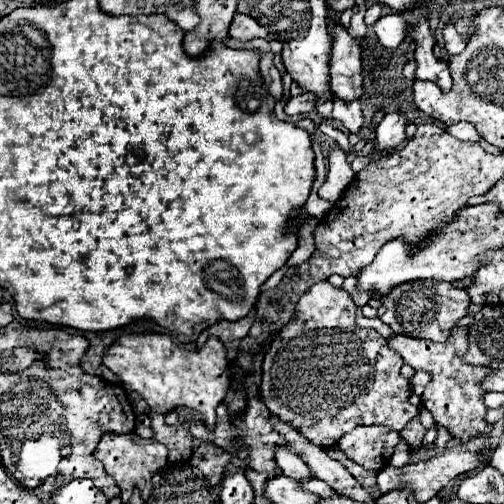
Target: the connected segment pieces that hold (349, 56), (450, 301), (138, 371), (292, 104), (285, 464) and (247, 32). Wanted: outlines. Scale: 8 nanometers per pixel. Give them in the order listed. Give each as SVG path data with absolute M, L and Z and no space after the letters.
M334 25L332 59L330 59L330 89L344 101L354 101L362 95L362 49L342 25Z
M408 281L406 285L392 289L390 297L382 301L386 307L384 315L380 317L386 325L392 327L394 333L422 337L430 341L444 341L450 335L450 329L458 319L466 315L466 307L470 297L464 289L454 287L452 283L426 283L426 281Z
M124 333L102 355L102 363L114 371L126 389L140 393L140 397L158 413L168 409L190 407L200 415L206 415L206 425L216 421L216 405L224 401L230 387L230 367L226 361L226 349L218 337L210 337L202 349L188 349L176 345L170 335L164 333Z
M302 93L302 95L292 95L286 105L284 111L288 115L296 115L296 113L304 113L304 111L312 111L314 109L314 95Z
M286 445L276 447L276 465L282 469L284 475L288 475L296 481L304 479L304 477L312 477L306 463L298 455L294 455Z
M236 13L234 19L232 19L232 25L230 25L230 35L238 41L250 41L250 39L256 39L256 37L262 37L262 39L272 39L270 33L258 25L250 15L242 15L242 13Z

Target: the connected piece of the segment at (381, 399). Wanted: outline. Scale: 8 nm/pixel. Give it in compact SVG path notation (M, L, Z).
M320 281L316 283L314 287L310 287L302 297L300 301L296 303L296 311L294 311L294 321L290 321L288 325L284 325L280 329L280 333L276 333L274 341L270 343L266 355L264 355L264 363L262 363L262 385L260 385L260 399L268 405L268 409L278 415L284 423L296 427L306 439L310 439L314 445L320 445L320 447L334 447L338 437L342 433L348 433L350 429L354 429L356 425L388 425L392 427L394 431L400 431L412 417L418 415L418 407L414 407L410 403L410 395L412 395L412 387L410 387L410 381L404 379L400 375L400 367L402 367L402 357L398 353L394 353L388 345L386 345L386 339L374 331L374 329L362 329L356 325L356 305L354 305L354 299L348 291L340 289L340 287L334 287L330 285L328 281Z

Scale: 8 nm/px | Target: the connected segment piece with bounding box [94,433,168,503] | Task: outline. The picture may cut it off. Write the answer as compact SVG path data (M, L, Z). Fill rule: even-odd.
M104 433L98 447L94 449L94 457L102 461L106 473L118 483L120 487L120 499L126 503L132 495L132 489L148 489L152 475L162 469L168 461L168 449L154 441L154 451L152 451L152 441L146 441L134 433L118 435L118 433ZM152 461L154 461L154 473L152 473Z

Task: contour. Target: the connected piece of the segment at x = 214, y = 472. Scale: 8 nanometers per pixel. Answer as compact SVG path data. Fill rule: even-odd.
M212 443L198 445L190 457L190 465L198 467L210 481L210 485L218 485L222 481L224 467L228 463L230 463L230 453Z

